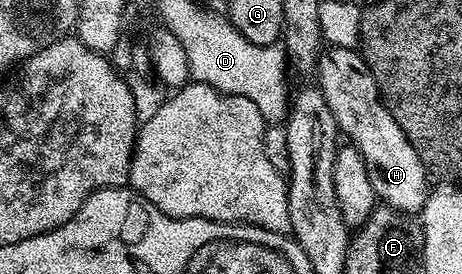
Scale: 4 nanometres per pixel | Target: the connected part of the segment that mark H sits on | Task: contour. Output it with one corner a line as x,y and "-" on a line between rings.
339,45
325,46
316,58
314,79
334,117
339,134
343,138
345,135
348,138
345,140
356,147
358,153
362,153
377,200
383,206
401,211
409,217
419,216
430,190
428,170
422,165
418,153
414,153
414,145
410,145
406,133
402,133
398,121
394,121
390,109
380,98
378,85
364,66
364,58
359,50

